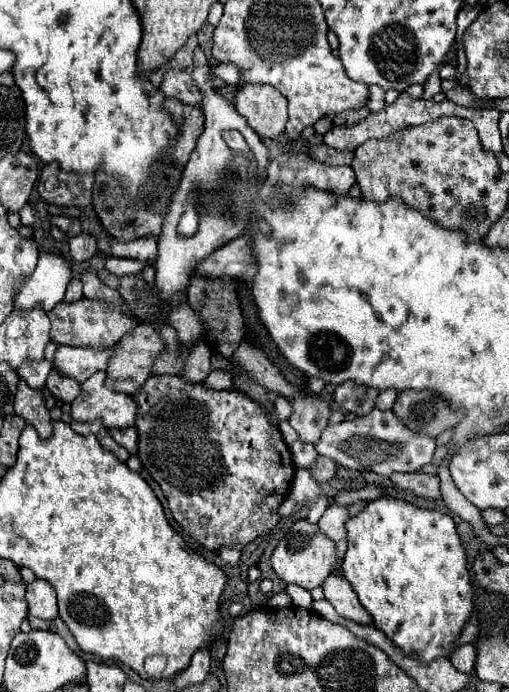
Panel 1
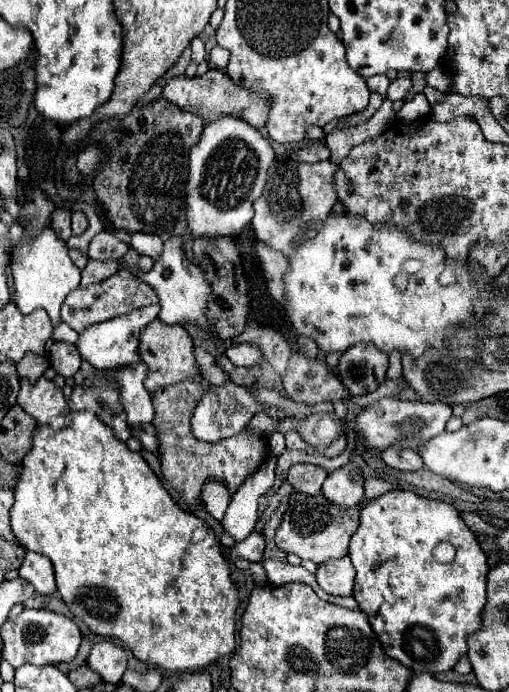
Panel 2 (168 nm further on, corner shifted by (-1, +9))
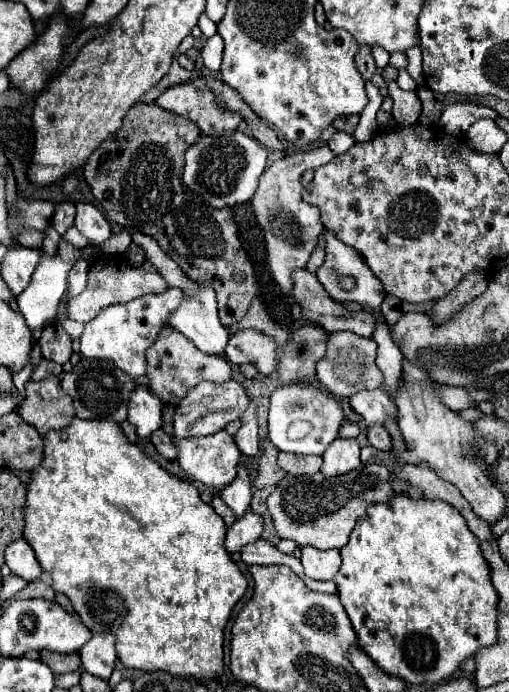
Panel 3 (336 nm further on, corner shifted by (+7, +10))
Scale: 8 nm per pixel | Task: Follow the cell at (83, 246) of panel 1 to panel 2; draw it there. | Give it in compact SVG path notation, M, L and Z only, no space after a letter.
M82 211L72 213L72 235L82 235L88 229L88 219Z

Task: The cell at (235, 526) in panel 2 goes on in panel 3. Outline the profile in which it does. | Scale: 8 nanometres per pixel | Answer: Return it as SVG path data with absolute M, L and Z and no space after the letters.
M238 464L238 478L232 484L228 484L224 490L220 490L220 496L234 510L236 516L244 514L250 508L252 490L250 490L250 478L244 464Z

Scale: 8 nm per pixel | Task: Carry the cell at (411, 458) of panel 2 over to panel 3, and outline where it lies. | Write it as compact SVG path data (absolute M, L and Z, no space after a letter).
M378 424L370 426L370 428L368 428L368 442L370 442L376 450L386 450L386 452L392 450L390 434L388 434L388 430L386 430L384 426L378 426Z

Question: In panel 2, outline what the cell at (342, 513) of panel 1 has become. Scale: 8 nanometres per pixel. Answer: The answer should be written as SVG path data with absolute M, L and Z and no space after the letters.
M348 463L326 477L322 493L330 503L346 511L356 507L364 499L362 483L364 483L362 471L354 463Z

